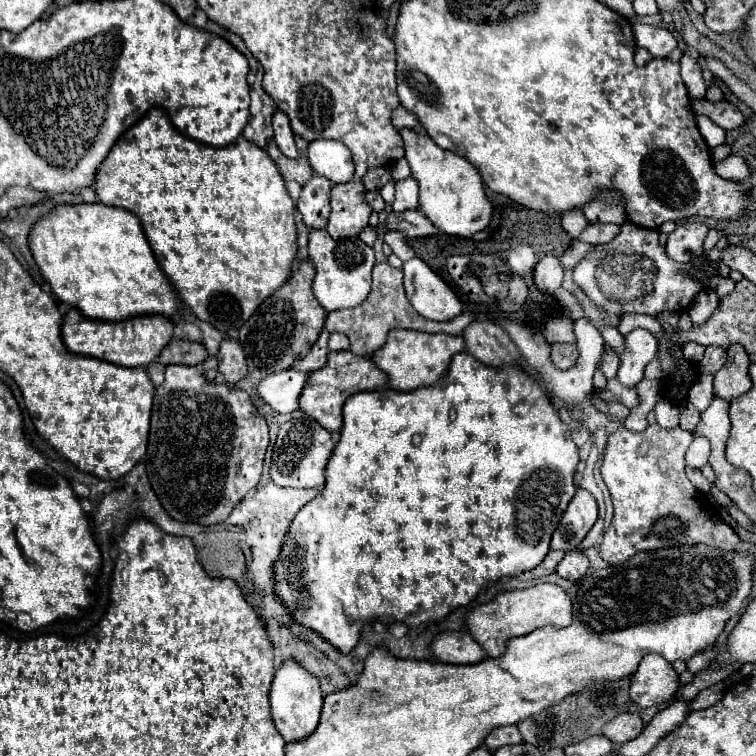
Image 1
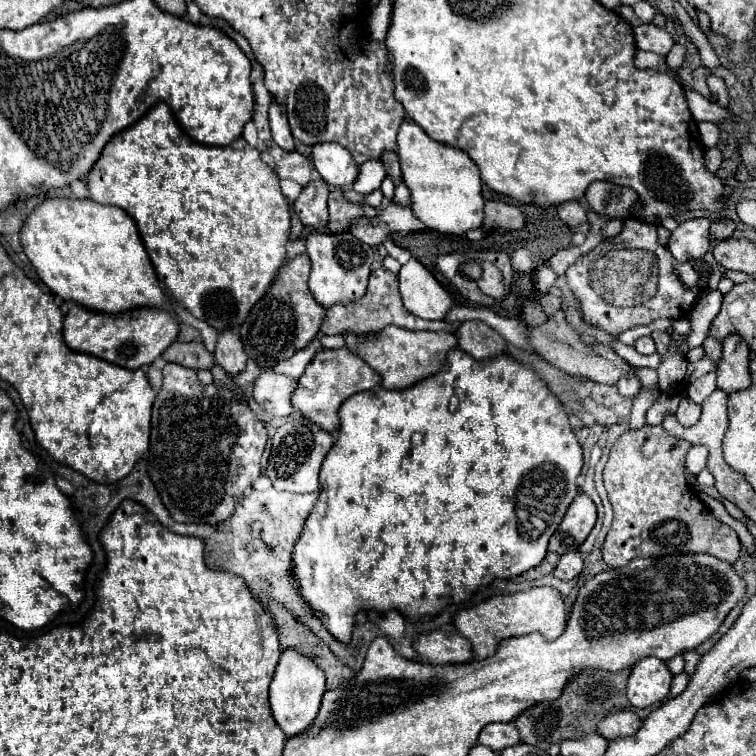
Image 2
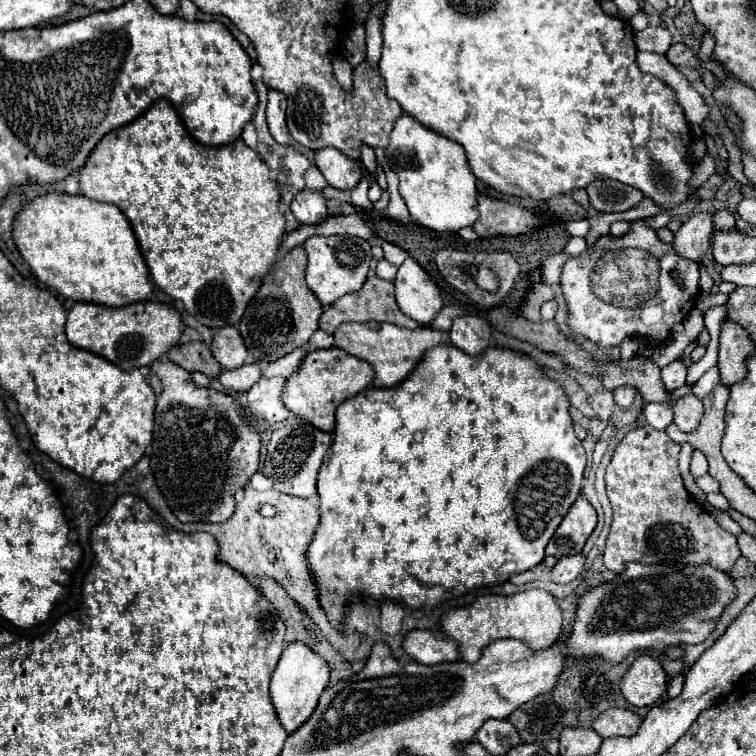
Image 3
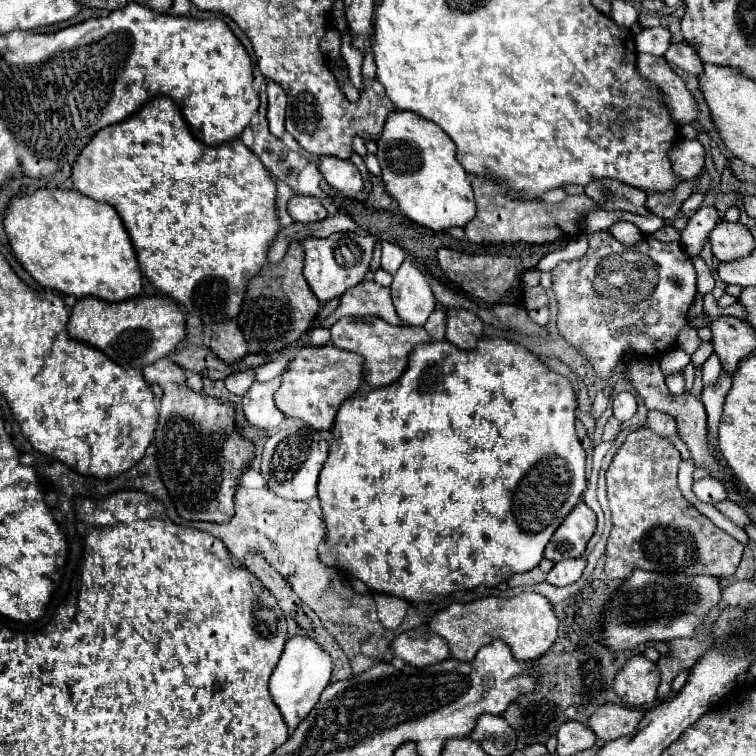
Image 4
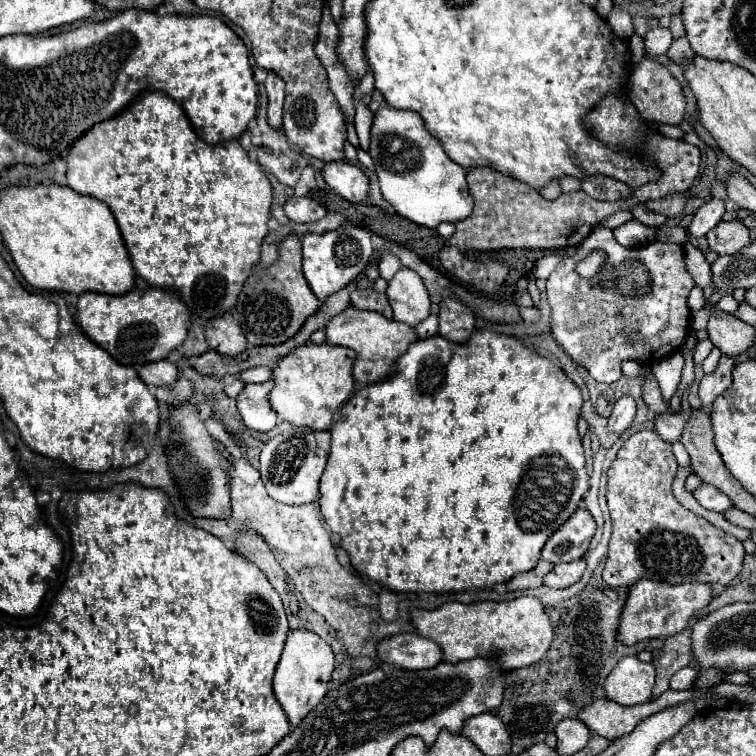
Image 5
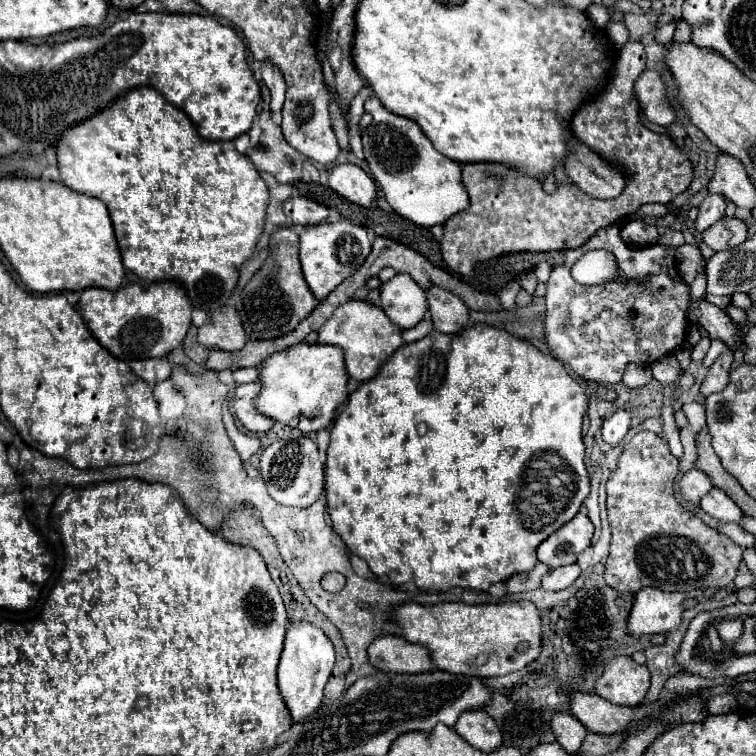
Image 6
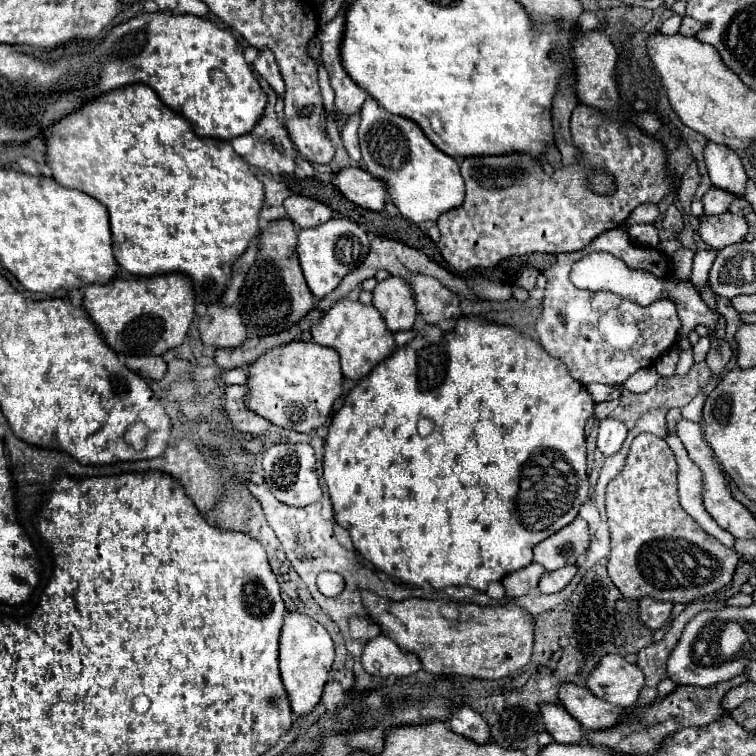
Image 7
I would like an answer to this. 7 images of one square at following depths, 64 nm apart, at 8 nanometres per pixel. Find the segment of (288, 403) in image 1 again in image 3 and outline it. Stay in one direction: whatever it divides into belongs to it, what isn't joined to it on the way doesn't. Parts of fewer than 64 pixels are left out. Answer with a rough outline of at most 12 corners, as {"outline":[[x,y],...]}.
{"outline":[[260,378],[248,390],[252,418],[278,424],[286,378]]}

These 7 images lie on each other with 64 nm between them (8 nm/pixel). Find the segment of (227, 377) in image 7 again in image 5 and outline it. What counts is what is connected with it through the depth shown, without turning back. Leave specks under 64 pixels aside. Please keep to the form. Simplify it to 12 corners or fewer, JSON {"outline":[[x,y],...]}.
{"outline":[[258,366],[242,372],[240,378],[246,382],[270,380],[272,366]]}

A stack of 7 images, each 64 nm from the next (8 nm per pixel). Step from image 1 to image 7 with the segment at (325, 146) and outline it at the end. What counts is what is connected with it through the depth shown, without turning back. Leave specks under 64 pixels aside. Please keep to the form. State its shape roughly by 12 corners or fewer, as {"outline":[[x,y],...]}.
{"outline":[[360,166],[338,170],[332,184],[354,204],[384,210],[386,186]]}

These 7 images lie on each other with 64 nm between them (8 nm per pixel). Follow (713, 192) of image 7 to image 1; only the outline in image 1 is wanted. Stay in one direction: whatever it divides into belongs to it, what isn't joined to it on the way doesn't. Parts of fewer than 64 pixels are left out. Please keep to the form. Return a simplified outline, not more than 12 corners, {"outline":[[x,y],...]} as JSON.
{"outline":[[686,222],[668,234],[666,254],[674,262],[702,256],[704,224]]}

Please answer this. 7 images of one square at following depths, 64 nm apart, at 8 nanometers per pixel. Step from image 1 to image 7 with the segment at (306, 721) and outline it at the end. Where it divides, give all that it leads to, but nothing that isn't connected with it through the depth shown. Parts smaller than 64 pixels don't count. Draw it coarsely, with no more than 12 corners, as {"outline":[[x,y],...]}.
{"outline":[[288,612],[280,678],[290,708],[316,708],[334,662],[326,628]]}

